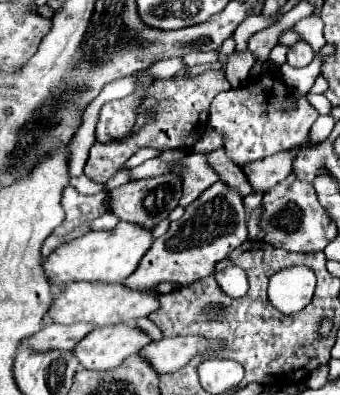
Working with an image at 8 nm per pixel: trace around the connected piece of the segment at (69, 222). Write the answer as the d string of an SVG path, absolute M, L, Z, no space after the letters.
M66 186L62 192L62 206L66 218L58 226L58 230L54 230L50 238L46 238L46 242L42 244L42 258L46 258L46 254L54 250L54 246L60 246L62 242L88 232L88 224L106 212L106 192L84 196L76 188Z

